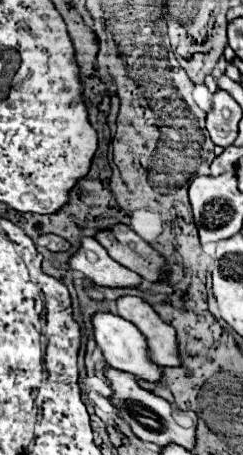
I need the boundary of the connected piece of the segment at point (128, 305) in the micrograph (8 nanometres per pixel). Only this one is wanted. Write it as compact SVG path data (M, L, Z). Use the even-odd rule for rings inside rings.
M124 296L118 300L118 314L132 322L144 334L150 348L150 358L158 366L180 366L176 330L166 324L150 304L136 296Z

